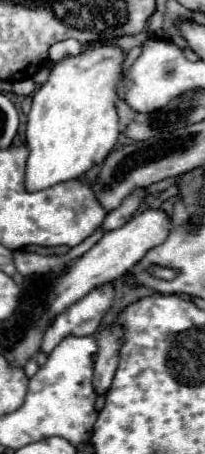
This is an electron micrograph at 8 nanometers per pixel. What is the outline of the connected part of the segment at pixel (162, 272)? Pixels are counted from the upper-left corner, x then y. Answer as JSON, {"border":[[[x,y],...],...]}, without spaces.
{"border":[[[152,265],[152,267],[148,269],[148,273],[150,273],[152,277],[156,277],[156,279],[164,279],[164,281],[170,281],[170,279],[174,279],[174,277],[178,275],[176,269],[168,269],[168,267],[162,267],[162,265]]]}

